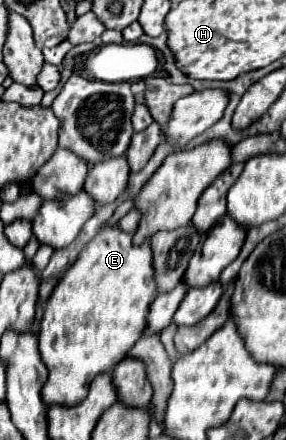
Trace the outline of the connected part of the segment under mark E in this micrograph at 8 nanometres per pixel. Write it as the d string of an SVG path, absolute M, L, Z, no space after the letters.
M117 227L101 229L101 231L93 237L93 241L79 253L77 261L61 275L59 283L57 283L55 289L53 289L53 295L51 295L49 301L45 303L45 311L43 311L43 319L41 319L41 349L43 349L43 363L45 363L47 369L49 369L49 377L47 377L47 381L45 381L45 385L43 385L43 391L41 391L43 401L45 401L47 405L55 405L55 403L57 403L57 405L75 405L75 403L79 403L79 401L87 395L89 385L91 385L91 381L93 381L97 375L109 373L111 369L115 369L115 365L127 355L127 351L129 351L129 349L135 345L135 341L141 337L141 333L143 333L143 329L145 329L145 313L147 313L147 307L149 307L153 295L155 295L155 281L153 281L153 277L151 277L151 247L149 247L149 241L145 241L143 245L133 245L133 243L131 243L131 233L123 233L123 231L117 229Z

